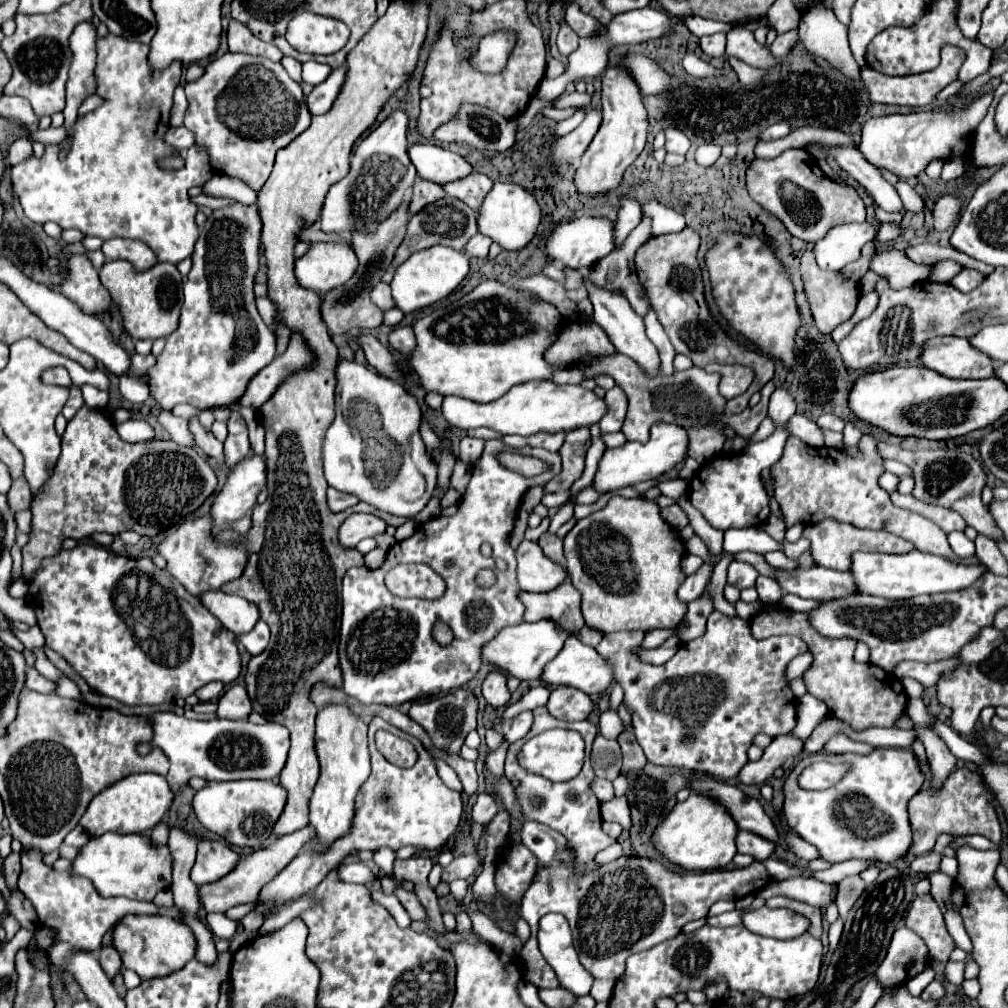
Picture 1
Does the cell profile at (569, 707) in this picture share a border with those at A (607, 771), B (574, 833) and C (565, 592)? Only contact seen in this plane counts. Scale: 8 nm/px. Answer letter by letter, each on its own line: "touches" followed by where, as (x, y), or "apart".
A: apart
B: touches (563, 720)
C: apart

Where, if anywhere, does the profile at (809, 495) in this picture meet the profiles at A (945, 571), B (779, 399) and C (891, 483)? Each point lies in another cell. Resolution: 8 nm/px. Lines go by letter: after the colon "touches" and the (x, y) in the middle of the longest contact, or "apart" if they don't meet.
A: touches (945, 557)
B: touches (781, 454)
C: touches (880, 485)

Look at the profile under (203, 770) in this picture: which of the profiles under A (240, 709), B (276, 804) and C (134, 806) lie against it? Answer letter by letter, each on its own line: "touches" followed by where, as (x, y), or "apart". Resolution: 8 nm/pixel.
A: touches (230, 719)
B: touches (239, 779)
C: touches (169, 785)

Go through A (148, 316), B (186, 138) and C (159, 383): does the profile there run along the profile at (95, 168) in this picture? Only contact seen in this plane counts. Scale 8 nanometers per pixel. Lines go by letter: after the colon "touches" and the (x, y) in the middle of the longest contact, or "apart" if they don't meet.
A: touches (166, 262)
B: touches (168, 143)
C: touches (195, 242)

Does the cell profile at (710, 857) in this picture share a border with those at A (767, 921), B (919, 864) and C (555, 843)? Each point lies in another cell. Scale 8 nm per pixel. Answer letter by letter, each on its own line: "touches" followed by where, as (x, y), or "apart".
A: apart
B: apart
C: touches (696, 870)

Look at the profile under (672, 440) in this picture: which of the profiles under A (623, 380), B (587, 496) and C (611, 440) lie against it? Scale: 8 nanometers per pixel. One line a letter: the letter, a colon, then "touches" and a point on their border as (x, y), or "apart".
A: touches (651, 428)
B: touches (596, 490)
C: touches (617, 446)

